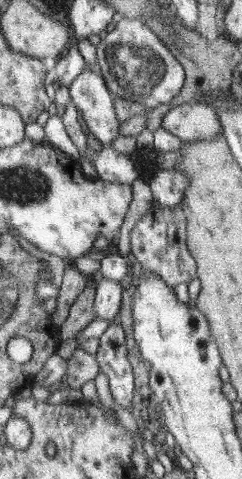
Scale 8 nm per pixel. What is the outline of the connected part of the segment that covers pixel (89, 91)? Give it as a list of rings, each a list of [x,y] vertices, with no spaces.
[[[86,66],[69,85],[71,102],[81,110],[91,136],[110,144],[119,134],[113,97],[102,75]]]

